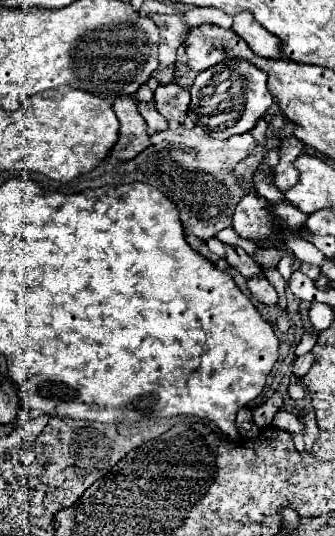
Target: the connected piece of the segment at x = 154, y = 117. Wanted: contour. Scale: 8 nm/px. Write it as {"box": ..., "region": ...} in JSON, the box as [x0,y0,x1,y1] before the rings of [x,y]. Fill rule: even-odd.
{"box":[138,102,168,132],"region":[[[140,102],[140,104],[138,104],[138,110],[140,110],[142,118],[146,120],[146,124],[148,124],[148,128],[150,128],[152,132],[162,132],[162,130],[168,128],[166,118],[156,110],[154,102]]]}

